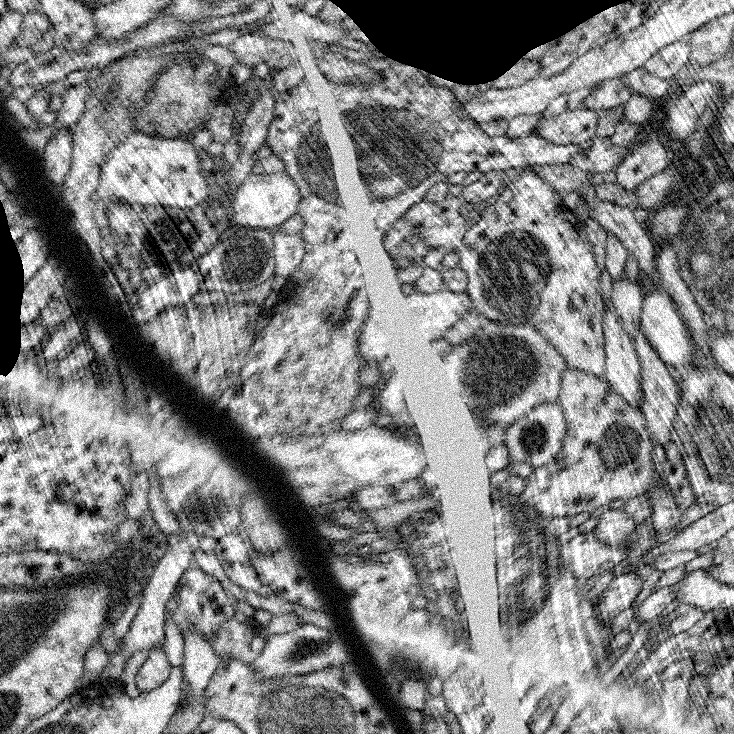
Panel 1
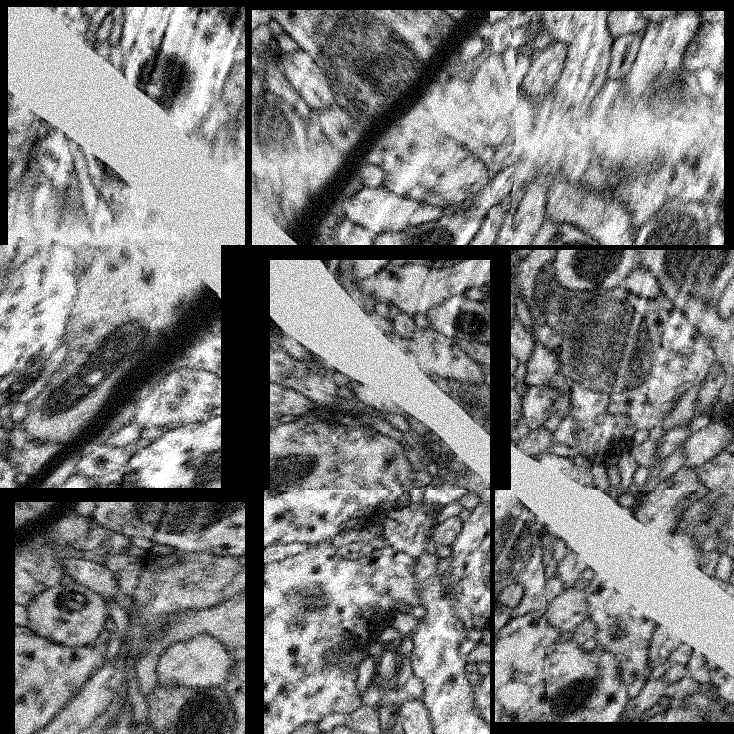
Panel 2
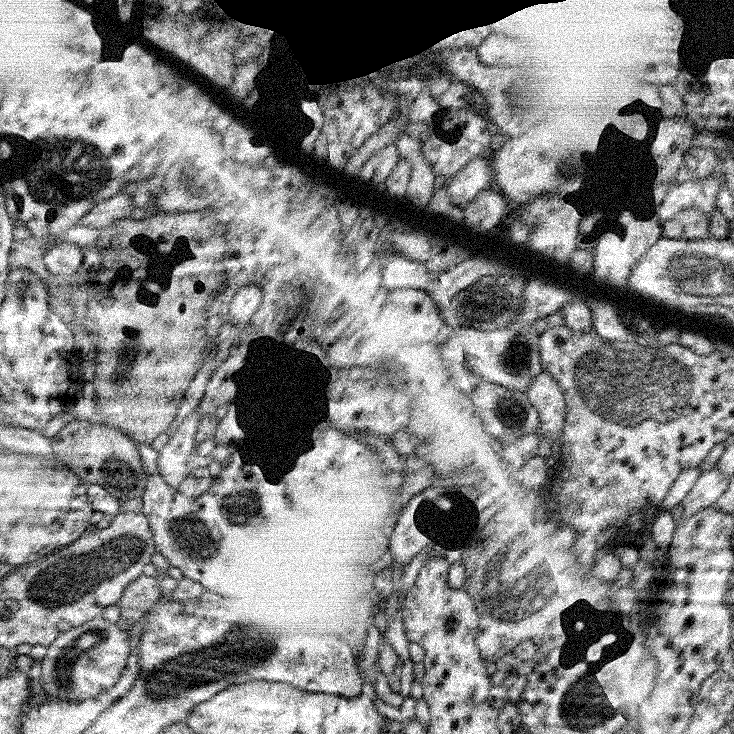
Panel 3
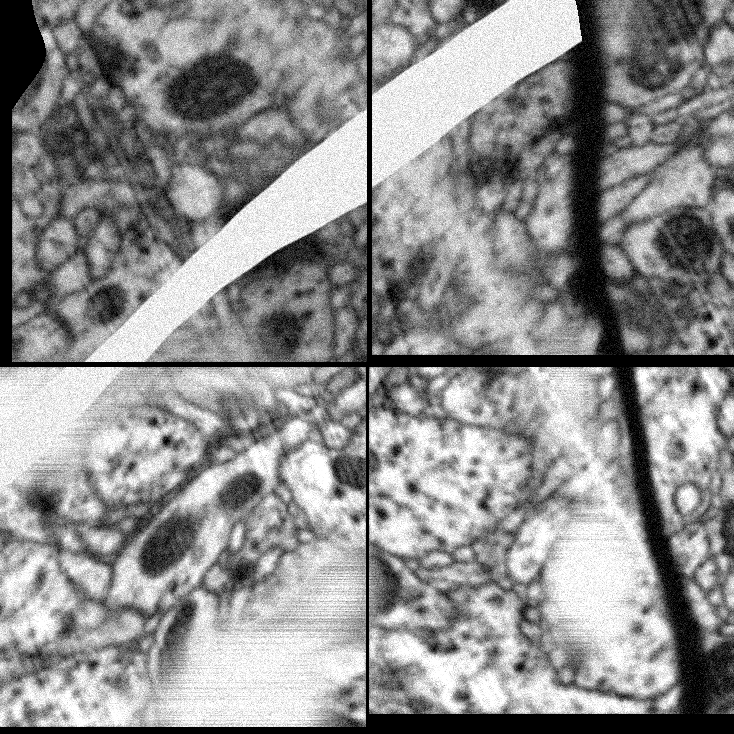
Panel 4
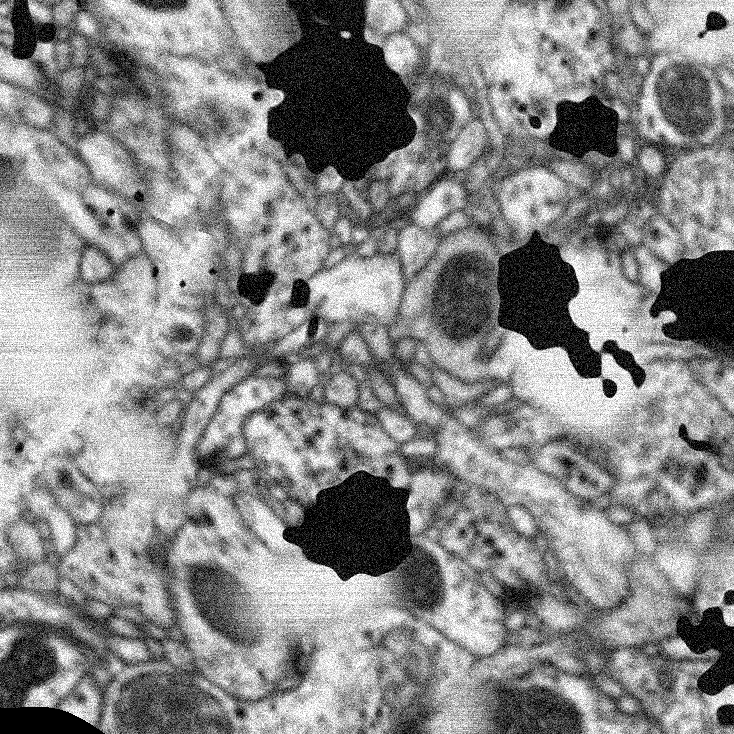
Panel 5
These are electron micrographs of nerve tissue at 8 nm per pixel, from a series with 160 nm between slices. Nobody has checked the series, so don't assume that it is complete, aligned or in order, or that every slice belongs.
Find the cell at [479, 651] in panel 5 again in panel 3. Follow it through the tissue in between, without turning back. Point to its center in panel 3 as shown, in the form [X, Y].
[196, 645]

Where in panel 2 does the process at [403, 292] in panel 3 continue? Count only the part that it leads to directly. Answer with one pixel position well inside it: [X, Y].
[408, 288]

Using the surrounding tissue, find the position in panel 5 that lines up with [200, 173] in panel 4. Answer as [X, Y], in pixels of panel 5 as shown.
[548, 177]

